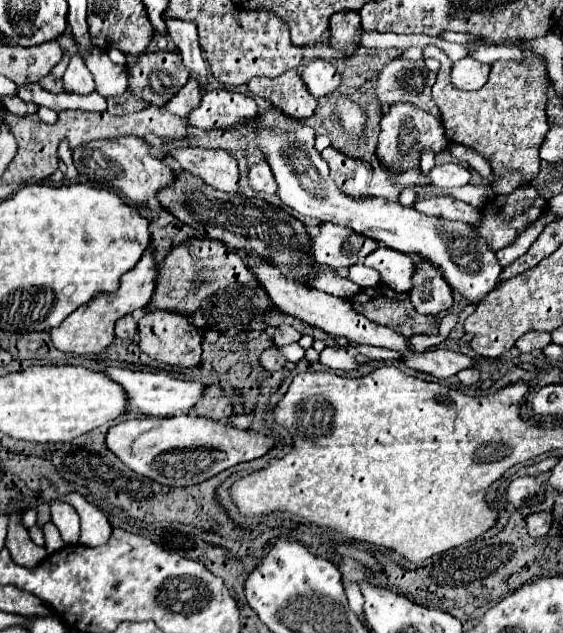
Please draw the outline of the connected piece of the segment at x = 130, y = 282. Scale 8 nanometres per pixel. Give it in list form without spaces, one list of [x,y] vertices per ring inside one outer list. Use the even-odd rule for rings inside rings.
[[[146,248],[140,262],[126,272],[120,278],[120,288],[112,294],[100,294],[96,298],[92,298],[90,302],[86,302],[84,306],[76,308],[58,328],[50,330],[52,342],[58,350],[62,352],[72,352],[72,354],[96,354],[96,352],[104,352],[112,340],[114,340],[114,324],[116,320],[120,320],[122,316],[138,310],[138,308],[146,308],[154,288],[156,288],[156,274],[158,274],[158,264],[154,260],[154,248]]]

